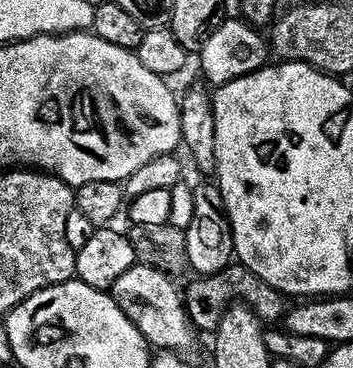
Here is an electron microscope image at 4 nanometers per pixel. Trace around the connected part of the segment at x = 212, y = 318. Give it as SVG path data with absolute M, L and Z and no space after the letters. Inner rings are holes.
M232 261L228 267L217 273L201 275L192 280L187 288L185 286L182 288L181 294L183 308L187 311L187 318L196 332L214 333L221 317L227 312L227 308L236 301L251 310L260 321L267 325L282 320L289 307L288 300L280 291L273 289L273 285L261 281L257 273L253 273L238 261Z

